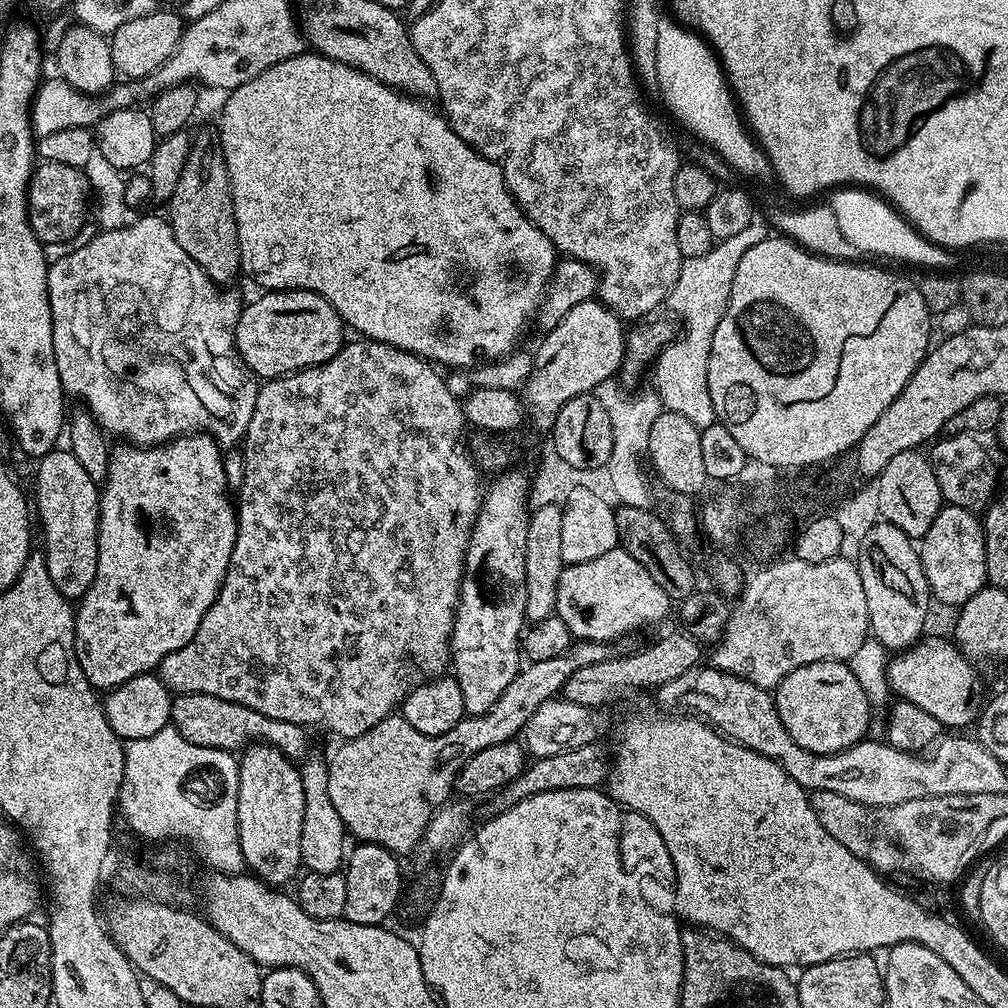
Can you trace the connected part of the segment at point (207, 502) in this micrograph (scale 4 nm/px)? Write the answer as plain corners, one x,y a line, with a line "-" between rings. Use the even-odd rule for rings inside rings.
185,434
169,440
159,446
120,446
108,457
108,476
104,479
100,493
100,521
98,522
98,566
94,574
94,582
90,590
80,597
76,614
76,653
82,666
82,674
97,690
117,688
135,676
143,676
159,669
162,658
166,654
174,654
186,646
194,638
206,610
216,600
216,595
224,585
224,575
230,562
230,554
236,541
236,517
238,515
234,504
228,501
224,491
228,488
228,480
224,477
224,468
220,465
222,450
211,436
203,434

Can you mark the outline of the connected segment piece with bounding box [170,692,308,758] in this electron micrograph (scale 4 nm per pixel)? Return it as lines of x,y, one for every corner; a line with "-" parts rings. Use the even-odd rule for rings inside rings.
210,694
177,695
172,701
171,727
176,728
194,746
220,748
223,752
243,749
253,742
271,744
273,748
289,758
303,757
308,748
308,736
301,725
282,722
278,718
266,718
258,710
250,710
238,702
226,702
226,698
214,698

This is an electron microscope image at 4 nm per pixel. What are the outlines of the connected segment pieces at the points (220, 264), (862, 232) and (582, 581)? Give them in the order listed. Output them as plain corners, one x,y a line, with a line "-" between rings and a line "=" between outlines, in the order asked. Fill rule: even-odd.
204,132
193,139
186,166
182,166
182,178
178,178
178,186
174,186
167,208
166,216
174,230
174,238
178,238
178,246
194,258
194,262
217,286
231,285
228,283
241,275
240,247
234,222
232,187
224,156
213,133
211,136
=
846,188
841,194
842,200
829,201
828,207
837,219
838,228
845,239
858,248
861,254
926,266
928,270
951,269
948,267
953,264
955,255
921,236
882,196
864,188
=
616,547
590,562
568,564
558,578
555,615
566,622
577,641
613,642
627,632
648,628
668,616
670,601
666,590
625,548

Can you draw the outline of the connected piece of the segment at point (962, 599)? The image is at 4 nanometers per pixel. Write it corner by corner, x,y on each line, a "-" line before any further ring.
953,504
941,508
938,518
934,518
934,526
919,541
918,551
928,591
944,604
962,605
988,584
984,525
975,512

